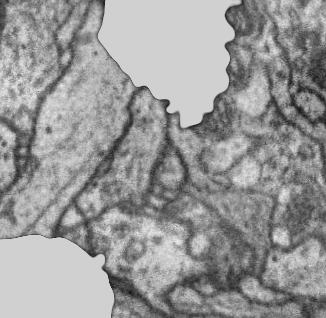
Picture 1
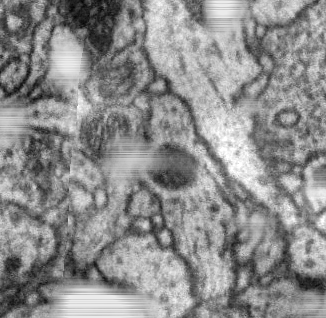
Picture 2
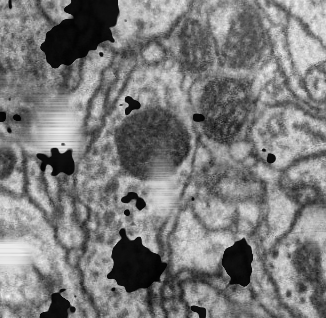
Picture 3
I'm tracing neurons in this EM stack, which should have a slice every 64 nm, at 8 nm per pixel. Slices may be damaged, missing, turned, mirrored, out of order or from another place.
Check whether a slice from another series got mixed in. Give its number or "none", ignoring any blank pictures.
none

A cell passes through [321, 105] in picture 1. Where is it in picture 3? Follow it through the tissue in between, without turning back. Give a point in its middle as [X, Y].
[319, 83]

